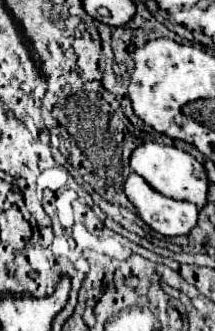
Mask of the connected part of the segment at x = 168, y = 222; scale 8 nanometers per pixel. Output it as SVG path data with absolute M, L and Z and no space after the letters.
M130 173L124 181L124 193L142 221L162 235L186 235L196 225L198 209L194 203L164 197L136 173Z

